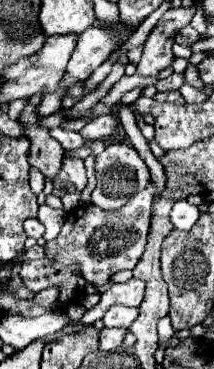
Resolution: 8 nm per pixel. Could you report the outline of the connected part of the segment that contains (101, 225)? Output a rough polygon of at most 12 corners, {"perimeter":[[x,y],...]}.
{"perimeter":[[154,185],[118,211],[76,207],[44,245],[96,287],[146,251]]}

